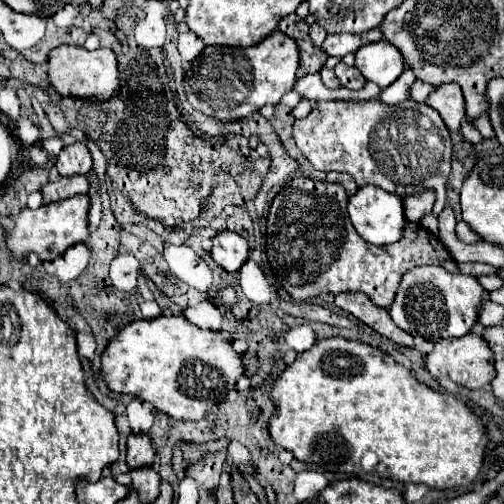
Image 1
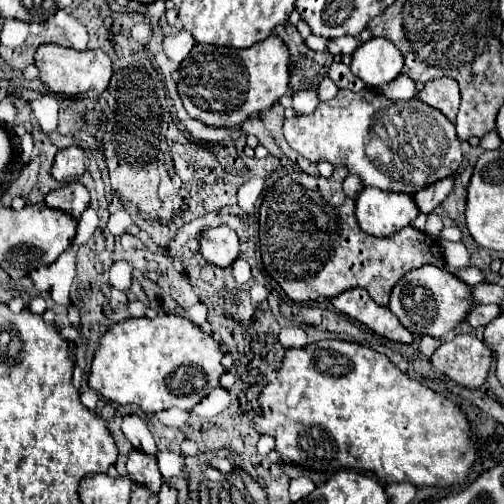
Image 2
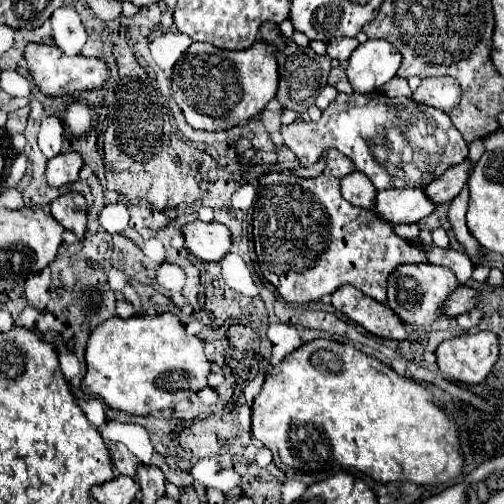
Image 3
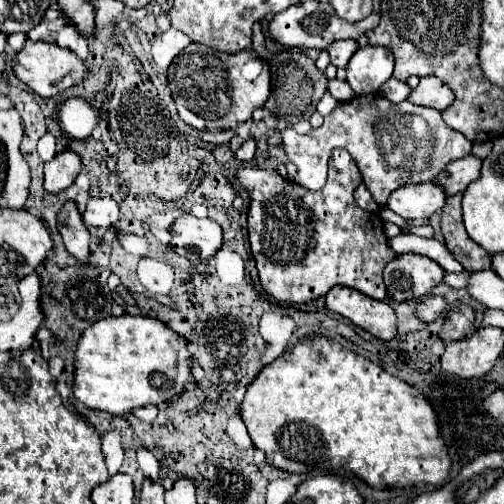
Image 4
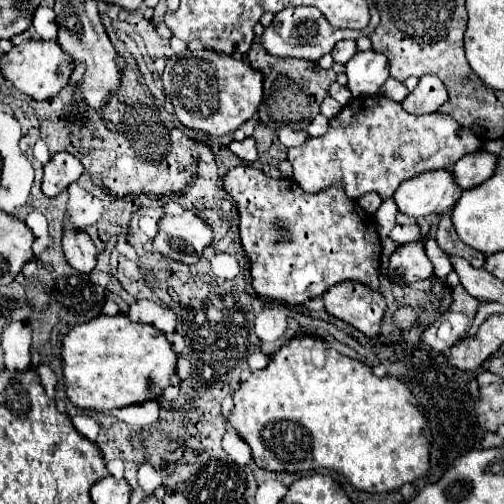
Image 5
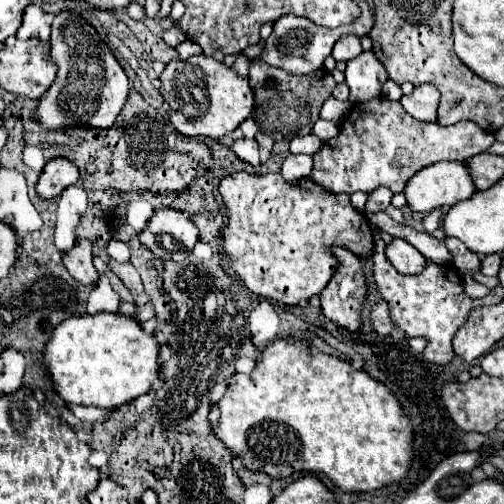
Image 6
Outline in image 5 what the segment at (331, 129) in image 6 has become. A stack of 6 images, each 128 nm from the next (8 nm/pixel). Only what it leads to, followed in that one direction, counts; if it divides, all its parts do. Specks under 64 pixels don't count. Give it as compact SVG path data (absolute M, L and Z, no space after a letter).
M318 114L306 130L308 130L310 136L324 136L328 132L328 118L322 116L322 114Z

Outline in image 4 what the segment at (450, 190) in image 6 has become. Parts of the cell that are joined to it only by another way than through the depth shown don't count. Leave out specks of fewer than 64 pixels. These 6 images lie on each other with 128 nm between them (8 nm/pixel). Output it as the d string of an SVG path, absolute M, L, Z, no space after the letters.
M430 180L398 188L388 198L388 208L404 220L426 220L432 214L440 212L444 202L446 192L436 180Z

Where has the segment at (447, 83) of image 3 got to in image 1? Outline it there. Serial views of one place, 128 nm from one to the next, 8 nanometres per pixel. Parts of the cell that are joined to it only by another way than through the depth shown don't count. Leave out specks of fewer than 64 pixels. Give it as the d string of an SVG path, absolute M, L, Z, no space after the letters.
M458 84L436 86L426 100L428 106L438 110L450 132L458 132L464 120L464 96Z

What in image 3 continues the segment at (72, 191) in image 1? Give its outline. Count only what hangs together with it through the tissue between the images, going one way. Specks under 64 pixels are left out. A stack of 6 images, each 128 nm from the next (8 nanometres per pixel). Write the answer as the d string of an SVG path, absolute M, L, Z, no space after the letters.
M68 192L52 202L52 216L68 232L76 234L80 240L86 234L86 200L82 194Z

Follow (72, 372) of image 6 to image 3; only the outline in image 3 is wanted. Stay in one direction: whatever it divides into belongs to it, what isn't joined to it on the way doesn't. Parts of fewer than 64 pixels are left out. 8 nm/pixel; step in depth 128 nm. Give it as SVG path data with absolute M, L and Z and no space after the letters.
M136 314L128 320L118 316L96 326L86 344L86 376L80 390L104 400L112 410L148 416L156 410L172 408L174 402L188 400L202 390L210 374L210 356L196 336L188 336L176 314L146 316Z

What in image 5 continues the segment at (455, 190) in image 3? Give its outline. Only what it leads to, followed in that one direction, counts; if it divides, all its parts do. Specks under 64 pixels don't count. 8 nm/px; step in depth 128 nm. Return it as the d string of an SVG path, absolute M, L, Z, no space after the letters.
M486 150L474 152L464 156L462 160L458 160L452 166L452 174L456 178L456 182L466 190L466 188L476 188L476 184L486 182L496 168L498 158Z

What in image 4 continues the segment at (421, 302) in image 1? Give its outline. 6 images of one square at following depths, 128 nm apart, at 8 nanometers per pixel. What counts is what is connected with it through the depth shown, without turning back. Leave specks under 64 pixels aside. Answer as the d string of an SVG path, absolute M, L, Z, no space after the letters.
M400 254L384 268L388 294L398 302L418 300L442 282L444 270L420 254Z

